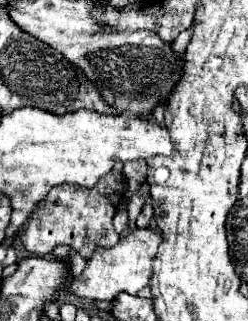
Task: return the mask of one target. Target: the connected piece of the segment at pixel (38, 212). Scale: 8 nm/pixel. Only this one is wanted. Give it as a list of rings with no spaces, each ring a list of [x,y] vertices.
[[[112,174],[112,184],[108,186],[104,186],[104,182],[100,182],[100,186],[94,186],[94,188],[78,188],[76,184],[60,184],[58,188],[52,188],[48,192],[44,200],[44,210],[40,204],[32,212],[30,220],[26,222],[26,228],[20,234],[20,240],[24,248],[36,256],[52,254],[58,244],[66,244],[72,250],[76,250],[80,256],[88,258],[90,252],[94,252],[94,248],[98,246],[112,248],[120,240],[120,234],[112,226],[112,218],[116,214],[118,202],[120,204],[124,202],[124,180],[120,176],[120,182],[118,182],[116,174]]]

